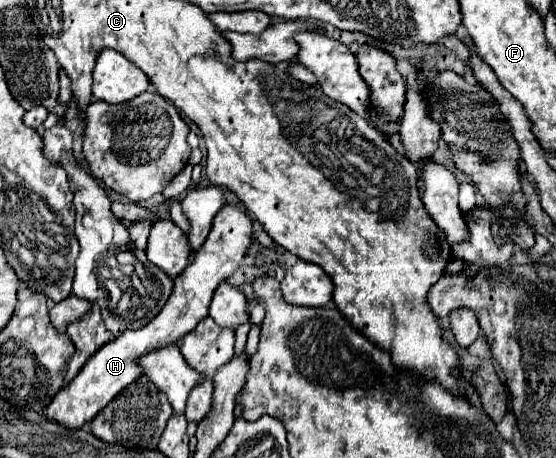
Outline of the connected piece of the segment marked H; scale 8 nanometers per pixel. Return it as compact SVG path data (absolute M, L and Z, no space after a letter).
M225 205L215 217L207 241L201 245L201 249L195 251L193 261L187 265L187 269L183 269L183 273L177 275L173 283L173 295L169 295L169 303L165 303L161 315L157 315L157 319L153 319L149 327L141 327L137 331L125 331L115 341L103 345L85 363L81 373L53 397L53 403L49 403L47 407L49 417L53 417L53 421L59 421L69 429L79 429L89 425L93 417L121 389L125 389L129 383L141 377L141 367L137 367L137 355L145 355L149 351L167 347L169 343L179 343L183 335L193 331L193 327L197 327L197 323L207 317L215 289L219 287L219 283L227 281L241 265L245 251L253 241L251 235L253 235L251 219L245 213L241 213L237 207Z

